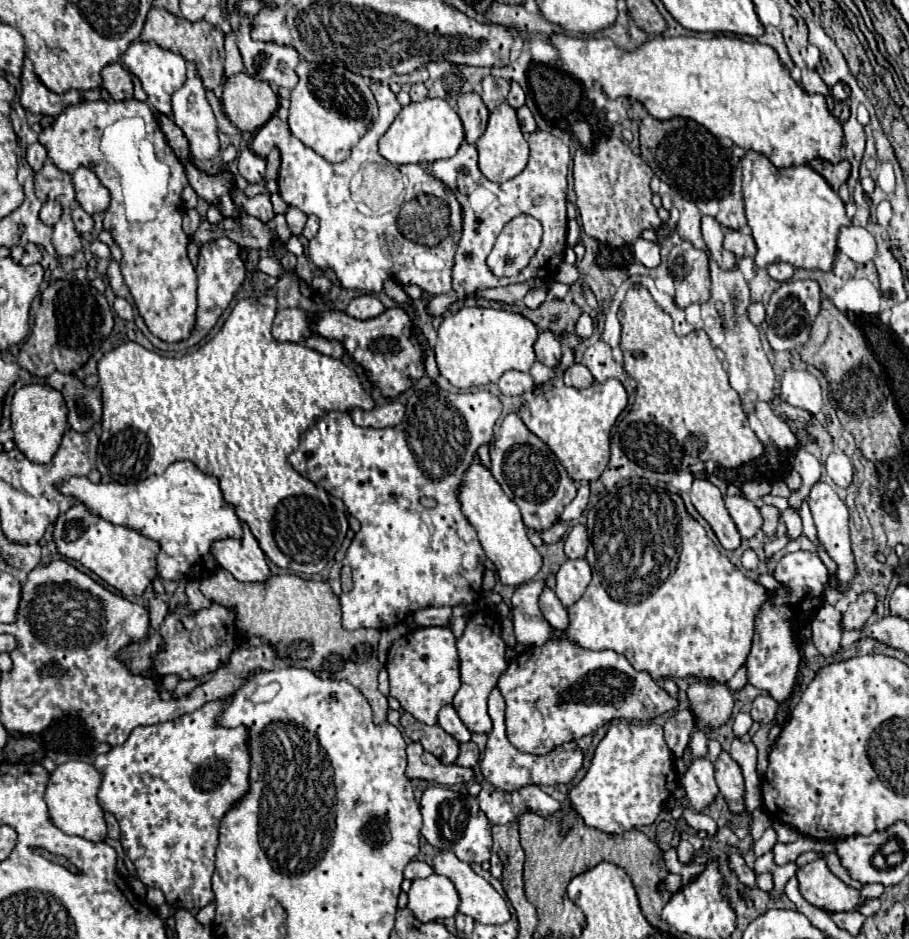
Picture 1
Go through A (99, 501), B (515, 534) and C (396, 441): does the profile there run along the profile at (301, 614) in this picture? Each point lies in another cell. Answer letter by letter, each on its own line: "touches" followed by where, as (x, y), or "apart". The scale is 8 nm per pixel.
A: touches (209, 575)
B: apart
C: touches (354, 629)

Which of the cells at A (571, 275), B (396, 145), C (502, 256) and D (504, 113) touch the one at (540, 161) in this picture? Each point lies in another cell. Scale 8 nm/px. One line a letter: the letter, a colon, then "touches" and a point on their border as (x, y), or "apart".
A: touches (557, 269)
B: touches (447, 157)
C: touches (530, 258)
D: touches (511, 177)

